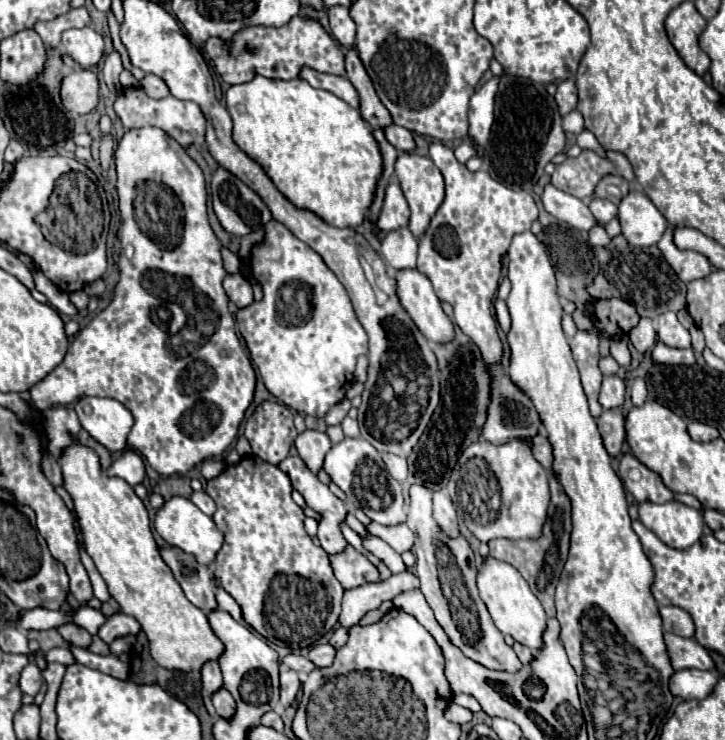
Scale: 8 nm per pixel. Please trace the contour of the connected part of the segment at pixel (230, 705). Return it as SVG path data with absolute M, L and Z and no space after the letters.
M222 687L222 689L218 689L218 691L212 695L212 703L214 703L214 709L216 709L216 713L218 713L220 717L230 719L230 717L234 715L236 703L234 703L234 699L232 699L230 691L226 691L224 687Z

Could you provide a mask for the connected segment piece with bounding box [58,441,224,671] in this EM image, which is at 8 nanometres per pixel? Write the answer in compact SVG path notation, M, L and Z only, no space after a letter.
M74 441L70 447L66 447L66 451L62 451L58 461L62 467L64 489L70 493L72 503L74 503L74 511L78 517L84 547L86 547L88 555L94 559L100 575L104 577L104 581L110 589L110 595L120 603L122 613L132 615L142 625L142 629L150 641L152 659L160 667L178 669L178 671L194 671L194 669L200 669L206 661L218 659L224 645L210 629L206 615L184 597L184 591L176 583L172 571L162 561L160 549L158 549L152 529L150 529L148 511L146 511L144 503L138 499L138 495L134 493L134 489L124 479L108 477L102 471L98 455L94 451L90 451L90 447L82 445L78 441Z

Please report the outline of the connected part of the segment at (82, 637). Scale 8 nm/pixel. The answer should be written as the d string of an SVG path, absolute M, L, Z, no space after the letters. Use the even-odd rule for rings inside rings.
M62 625L62 627L58 627L58 633L60 633L68 643L78 645L78 647L84 647L84 649L88 649L90 643L92 643L92 635L90 635L86 629L76 627L76 625Z

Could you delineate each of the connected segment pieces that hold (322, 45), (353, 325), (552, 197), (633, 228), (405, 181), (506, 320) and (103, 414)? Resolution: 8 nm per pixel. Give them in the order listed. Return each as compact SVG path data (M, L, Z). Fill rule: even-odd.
M294 17L284 27L246 27L232 37L232 49L222 49L222 39L212 37L206 41L206 55L216 65L216 71L228 85L246 83L254 75L276 77L276 79L296 79L302 65L308 65L322 73L344 75L344 53L340 45L322 29L314 19ZM250 47L252 51L246 51Z
M270 221L266 225L266 239L252 247L250 271L264 291L260 303L252 303L236 313L238 329L246 341L250 357L258 367L266 389L286 407L300 415L326 417L326 413L344 399L346 391L354 381L354 367L360 355L368 353L368 337L364 327L358 323L354 307L340 279L326 267L324 259L298 237L294 237L282 223ZM284 291L290 291L296 313L286 313Z
M548 183L544 187L542 205L558 221L564 221L564 223L568 223L568 225L572 225L576 229L582 229L582 231L588 231L592 225L598 223L592 217L588 205L582 199L556 189L552 183Z
M632 189L620 201L618 219L630 245L656 245L666 229L666 219L640 189Z
M402 153L396 159L396 175L400 181L400 187L404 191L404 197L408 199L410 205L410 221L408 229L420 239L430 225L430 219L434 217L434 211L442 205L444 199L444 183L442 183L442 173L438 167L434 167L434 161L430 157L422 157L416 153Z
M496 299L494 303L494 309L496 309L496 319L498 319L498 325L502 327L502 331L510 331L510 313L508 313L508 307L502 299Z
M82 397L74 411L80 425L110 451L122 451L126 437L134 425L132 413L114 399L108 397Z

